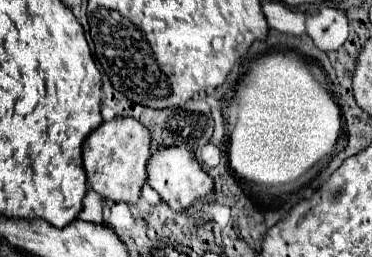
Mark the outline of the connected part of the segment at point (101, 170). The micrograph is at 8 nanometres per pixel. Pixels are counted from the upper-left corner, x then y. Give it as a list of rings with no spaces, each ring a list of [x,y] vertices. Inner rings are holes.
[[[115,117],[97,127],[83,143],[83,167],[89,185],[105,199],[113,203],[137,203],[141,197],[141,187],[147,183],[147,159],[151,157],[151,133],[139,121],[131,117]]]

